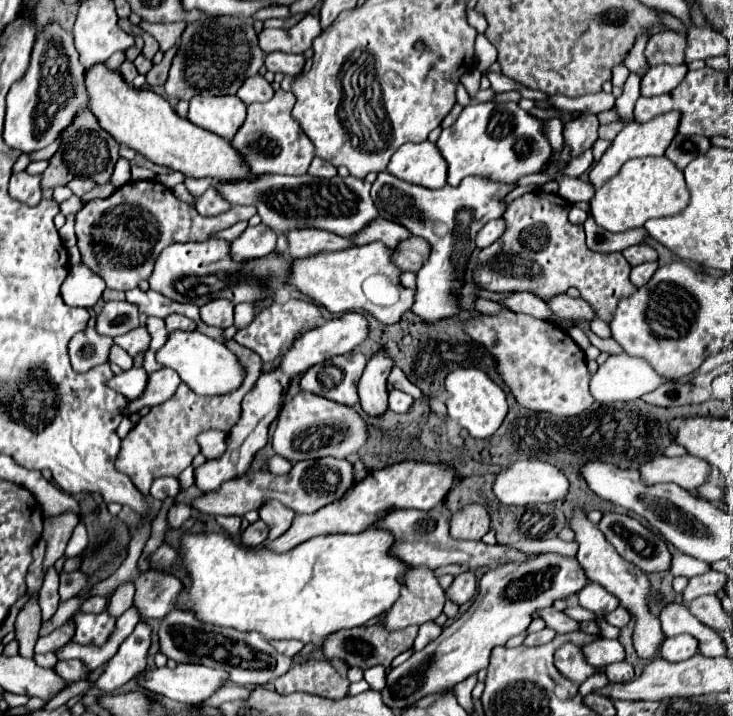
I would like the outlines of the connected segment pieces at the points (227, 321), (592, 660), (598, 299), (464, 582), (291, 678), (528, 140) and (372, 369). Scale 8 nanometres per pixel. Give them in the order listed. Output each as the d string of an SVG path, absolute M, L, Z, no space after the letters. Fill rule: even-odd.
M214 299L204 307L200 307L200 315L206 325L226 329L232 325L234 319L234 305L228 299Z
M596 639L590 645L582 647L584 657L590 665L594 667L608 667L616 661L624 661L626 659L626 651L622 647L622 643L618 639Z
M532 191L514 199L504 211L504 219L506 219L504 235L478 253L482 265L476 269L474 280L479 287L490 291L532 291L540 299L548 299L556 293L564 293L568 287L576 287L582 299L596 311L596 317L610 323L612 315L616 313L618 301L636 291L636 285L630 281L632 267L628 265L622 253L596 253L588 249L584 227L570 223L568 211L570 211L570 203L564 201L564 197L560 195Z
M464 571L464 573L456 575L456 579L454 579L452 587L446 591L446 595L454 603L462 605L476 595L476 587L478 587L478 577L474 575L474 571Z
M306 659L302 663L294 663L288 673L280 675L276 681L276 691L282 695L294 691L306 691L314 695L322 695L328 699L346 697L350 681L338 673L338 669L326 659Z
M470 103L458 121L442 129L438 149L448 163L448 185L458 185L464 177L476 175L496 183L516 183L520 177L540 173L554 149L544 133L544 121L526 113L518 103Z
M376 351L358 383L358 397L362 403L362 409L368 415L382 415L388 409L388 375L392 371L394 363L388 359L386 351Z

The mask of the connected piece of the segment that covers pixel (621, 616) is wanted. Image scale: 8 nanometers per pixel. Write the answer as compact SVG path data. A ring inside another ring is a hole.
M618 607L616 611L612 611L610 615L606 615L606 621L614 627L624 627L630 621L630 613L624 607Z

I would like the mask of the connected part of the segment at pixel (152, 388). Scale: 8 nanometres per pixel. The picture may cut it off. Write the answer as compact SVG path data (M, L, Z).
M162 367L160 371L156 371L156 373L152 373L150 377L148 377L148 387L146 387L146 391L144 391L144 395L140 397L140 401L136 399L136 401L132 401L130 405L128 405L128 411L126 411L126 415L132 415L134 411L140 411L142 407L154 407L154 405L158 405L158 403L164 403L170 395L174 395L176 393L176 387L180 385L180 377L172 371L172 369L166 369L166 367Z

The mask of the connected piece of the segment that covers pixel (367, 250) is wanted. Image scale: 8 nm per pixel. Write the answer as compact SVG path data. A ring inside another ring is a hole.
M368 243L364 247L350 247L344 251L334 251L334 253L318 253L308 259L294 259L292 275L288 281L292 285L296 285L302 293L306 293L314 303L324 305L332 313L342 315L348 311L362 311L362 313L368 311L382 323L396 323L400 319L400 315L412 307L416 291L414 289L406 291L404 287L400 287L402 289L400 299L394 305L384 307L384 305L372 303L362 289L364 279L370 275L388 275L398 285L402 271L392 261L392 253L396 253L396 249L384 247L382 243Z

